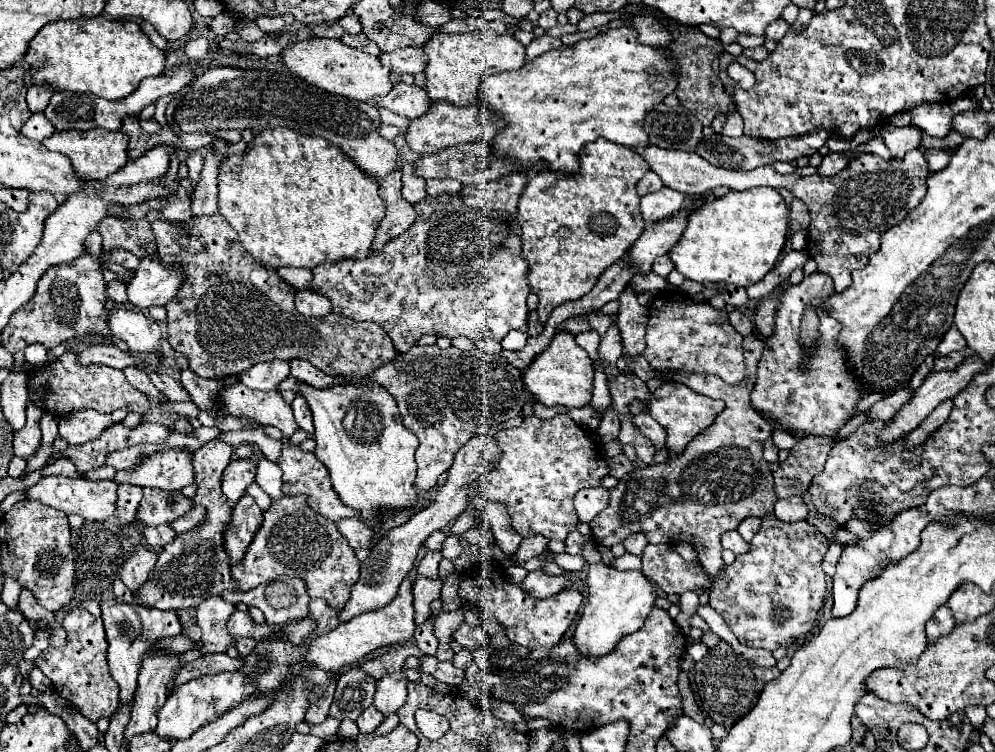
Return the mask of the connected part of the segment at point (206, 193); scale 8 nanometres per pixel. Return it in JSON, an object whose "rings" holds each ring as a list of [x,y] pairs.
{"rings":[[[208,154],[204,158],[204,170],[198,180],[198,188],[192,198],[192,218],[194,216],[212,216],[218,212],[218,200],[216,200],[216,176],[218,176],[218,162],[224,156]]]}

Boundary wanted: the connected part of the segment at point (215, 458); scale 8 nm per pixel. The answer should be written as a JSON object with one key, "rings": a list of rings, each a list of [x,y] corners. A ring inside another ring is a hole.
{"rings":[[[208,442],[200,452],[194,452],[194,472],[198,492],[194,496],[194,504],[200,504],[208,510],[206,520],[194,530],[176,536],[176,540],[164,546],[158,554],[158,562],[154,566],[154,578],[140,588],[138,598],[144,606],[158,610],[180,610],[180,608],[196,608],[206,598],[214,594],[222,594],[224,590],[238,592],[236,580],[230,576],[228,554],[224,550],[222,532],[230,522],[230,504],[220,490],[220,476],[232,458],[232,446],[222,442]]]}

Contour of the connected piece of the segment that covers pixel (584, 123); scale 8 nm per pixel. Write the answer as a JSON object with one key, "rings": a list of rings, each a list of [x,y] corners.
{"rings":[[[628,26],[610,28],[570,48],[550,50],[514,72],[486,76],[480,83],[478,99],[506,122],[490,152],[482,152],[480,142],[446,148],[432,156],[420,156],[416,174],[422,178],[454,178],[462,186],[480,186],[510,172],[528,174],[542,162],[548,162],[552,172],[576,174],[580,148],[600,136],[628,148],[648,148],[650,142],[642,130],[644,116],[674,92],[676,84],[676,72],[664,60],[662,50],[638,44],[636,32]]]}

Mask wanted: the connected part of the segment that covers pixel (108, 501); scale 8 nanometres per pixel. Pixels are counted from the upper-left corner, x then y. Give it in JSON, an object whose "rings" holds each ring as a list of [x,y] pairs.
{"rings":[[[42,476],[40,482],[30,486],[24,496],[32,500],[40,500],[56,510],[62,510],[66,514],[80,514],[86,520],[108,520],[114,514],[116,508],[116,480],[102,480],[102,482],[90,482],[84,478],[64,478],[64,476]]]}

